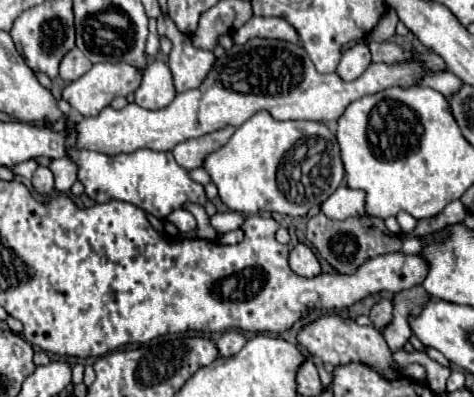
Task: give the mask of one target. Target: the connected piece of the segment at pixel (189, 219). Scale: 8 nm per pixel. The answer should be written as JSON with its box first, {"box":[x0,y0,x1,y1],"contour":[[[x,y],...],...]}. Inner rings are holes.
{"box":[165,209,197,233],"contour":[[[175,209],[175,211],[171,211],[167,217],[165,217],[165,221],[167,223],[171,223],[171,225],[175,225],[177,229],[179,229],[179,233],[189,233],[189,231],[193,231],[195,227],[197,227],[197,223],[195,223],[195,217],[189,213],[189,211],[185,211],[185,209]]]}

